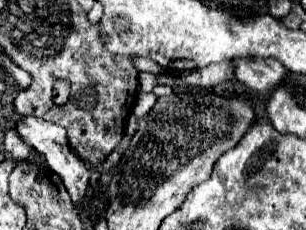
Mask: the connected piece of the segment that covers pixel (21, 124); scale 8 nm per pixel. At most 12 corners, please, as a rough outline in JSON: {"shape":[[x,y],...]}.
{"shape":[[35,116],[19,134],[61,176],[73,204],[89,198],[89,170],[61,126]]}

